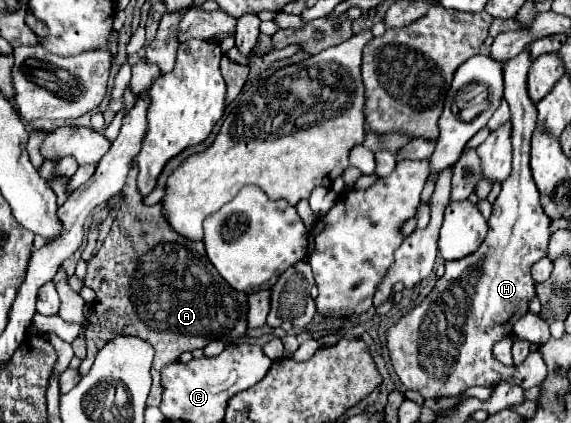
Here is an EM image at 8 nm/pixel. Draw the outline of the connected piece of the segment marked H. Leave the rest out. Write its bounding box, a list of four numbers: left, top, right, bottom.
[387,48,551,398]

